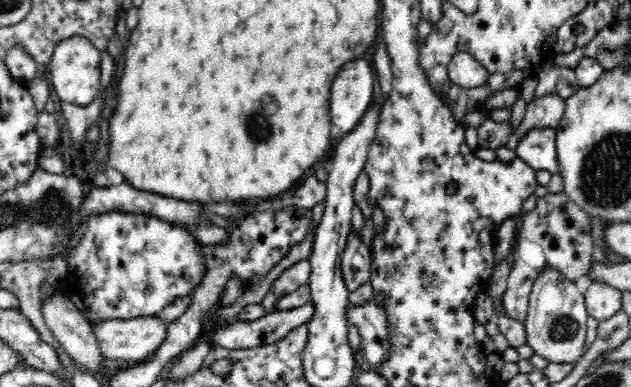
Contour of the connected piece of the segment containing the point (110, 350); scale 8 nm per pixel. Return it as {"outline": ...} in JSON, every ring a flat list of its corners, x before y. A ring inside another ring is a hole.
{"outline":[[161,315,130,320,106,319,90,325,101,356,106,360,121,360,124,363,146,360,165,339,167,329,166,321]]}

